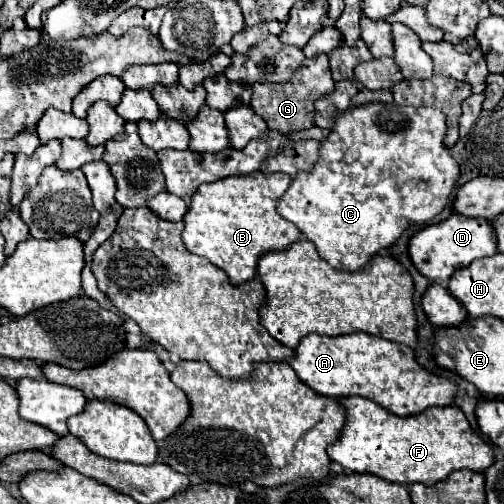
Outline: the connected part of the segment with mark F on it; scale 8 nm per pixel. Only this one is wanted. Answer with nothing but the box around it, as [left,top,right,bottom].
[328,397,494,487]

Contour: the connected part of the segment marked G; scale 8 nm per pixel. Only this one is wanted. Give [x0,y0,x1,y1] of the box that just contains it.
[250,55,334,135]

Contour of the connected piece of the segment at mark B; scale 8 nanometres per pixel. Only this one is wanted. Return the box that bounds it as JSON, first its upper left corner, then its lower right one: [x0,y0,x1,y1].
[182,171,300,285]

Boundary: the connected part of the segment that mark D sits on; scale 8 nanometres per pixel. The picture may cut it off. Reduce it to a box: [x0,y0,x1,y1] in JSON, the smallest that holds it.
[408,213,498,281]

